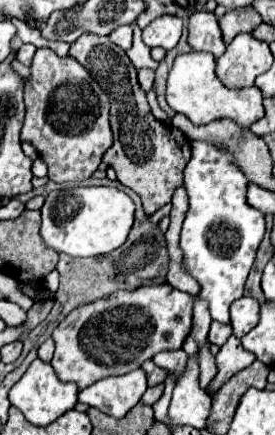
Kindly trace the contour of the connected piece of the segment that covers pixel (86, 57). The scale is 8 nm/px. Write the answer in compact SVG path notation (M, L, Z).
M87 31L77 39L77 43L71 45L69 55L75 57L95 77L111 101L111 129L115 141L105 151L103 163L113 167L117 179L141 197L147 215L155 213L167 205L173 197L173 191L183 185L183 171L191 155L187 137L183 131L175 127L169 129L167 123L161 123L151 115L145 91L137 81L137 69L127 53L111 43L109 37L97 37L95 33Z

